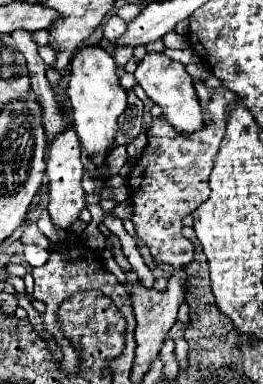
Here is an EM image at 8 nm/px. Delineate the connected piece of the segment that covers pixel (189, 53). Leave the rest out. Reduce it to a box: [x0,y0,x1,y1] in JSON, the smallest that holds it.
[165,47,201,65]

